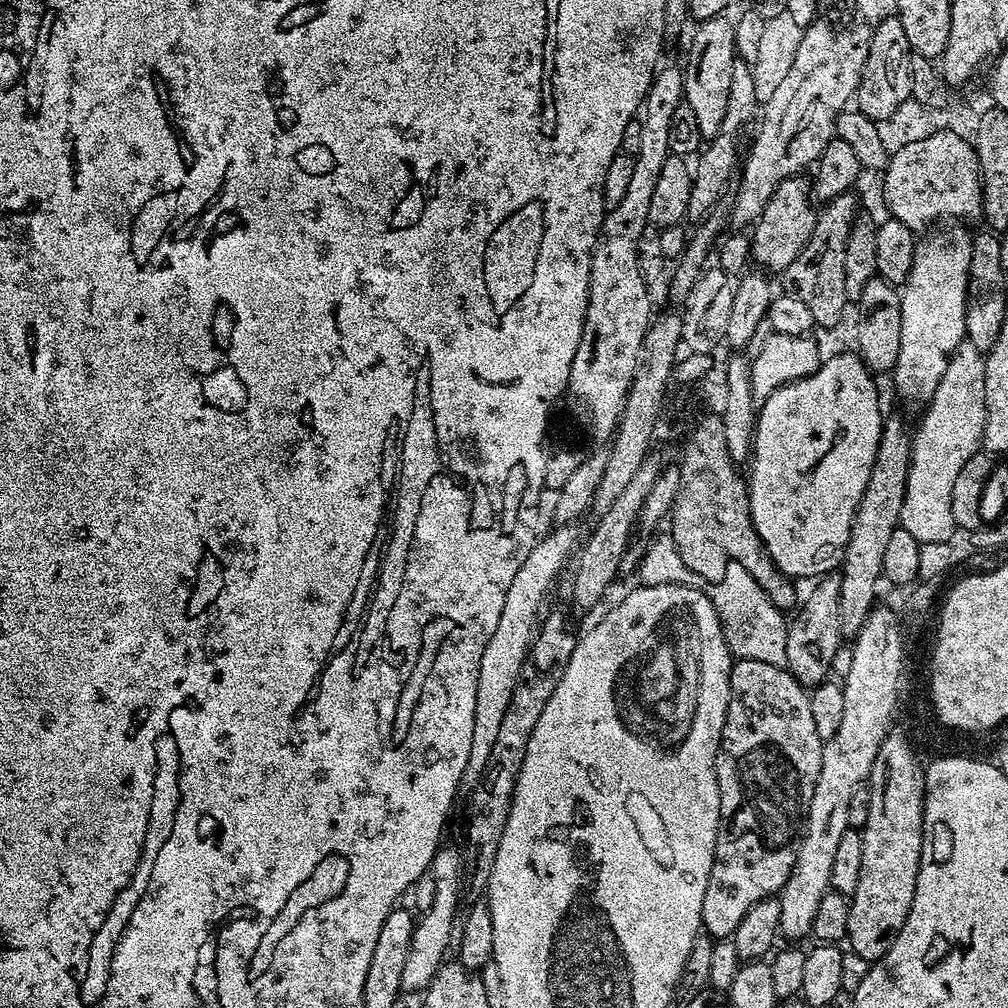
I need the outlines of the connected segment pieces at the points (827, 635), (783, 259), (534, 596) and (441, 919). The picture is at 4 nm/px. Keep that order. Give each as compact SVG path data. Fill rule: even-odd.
M829 574L821 576L815 581L816 589L808 596L808 601L800 608L800 613L788 626L786 638L787 669L795 676L799 684L817 686L829 679L828 671L836 660L836 651L840 648L840 615L838 602L840 601L839 575Z
M803 175L791 176L783 180L774 190L774 194L766 202L762 214L754 222L750 232L752 241L752 260L763 266L769 273L782 274L798 258L800 251L810 242L810 234L814 234L817 209L812 209L814 197L810 191L809 181ZM756 228L756 229L755 229ZM768 268L769 269L768 269ZM772 271L772 272L771 272Z
M556 526L553 529L552 537L549 540L541 539L536 543L530 550L522 570L514 574L514 582L510 582L510 590L506 590L506 603L502 606L502 618L498 618L498 630L494 630L494 638L486 642L486 650L482 654L482 666L478 670L478 678L481 680L480 690L483 695L474 702L474 742L470 742L470 758L466 762L463 779L465 785L475 785L484 775L484 767L498 735L498 726L502 726L506 706L510 706L512 689L509 682L514 682L518 678L528 647L534 639L534 629L538 624L536 615L540 612L540 603L543 602L544 595L551 590L556 575L563 570L564 563L567 562L568 555L576 544L575 527ZM492 679L500 680L493 688L488 681Z
M447 846L441 847L437 851L436 857L432 859L430 877L432 876L432 905L428 908L428 913L424 917L416 920L416 929L412 935L412 945L410 954L406 958L406 970L402 970L402 989L405 993L423 993L432 979L436 977L436 972L440 965L445 963L444 951L448 948L448 943L453 943L454 928L452 923L456 920L456 907L460 904L460 872L462 876L462 864Z

